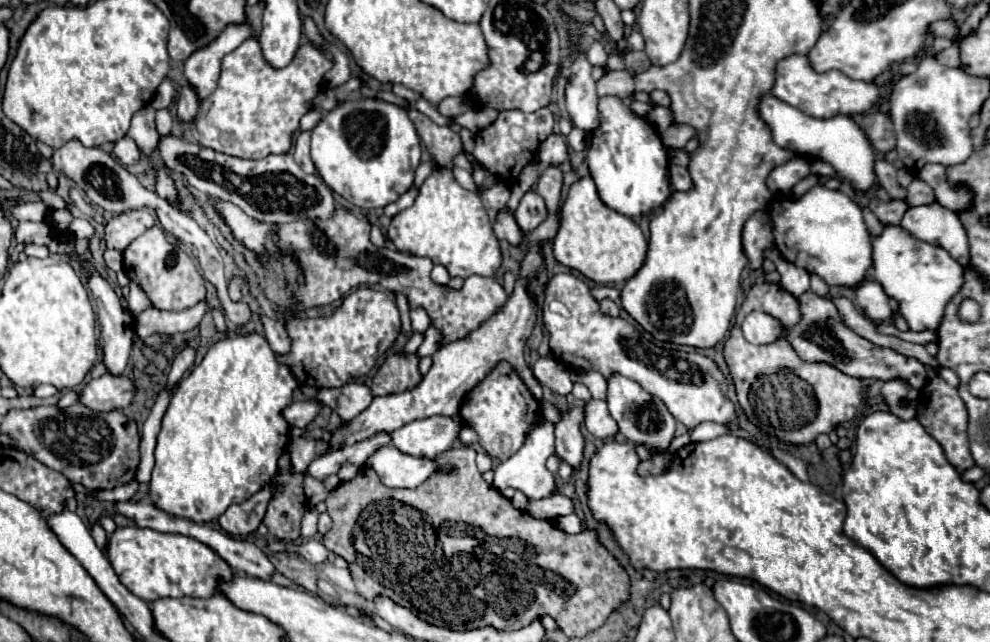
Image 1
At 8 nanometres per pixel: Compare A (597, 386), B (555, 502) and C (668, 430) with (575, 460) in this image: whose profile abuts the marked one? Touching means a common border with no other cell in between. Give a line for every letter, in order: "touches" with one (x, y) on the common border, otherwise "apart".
A: apart
B: apart
C: apart

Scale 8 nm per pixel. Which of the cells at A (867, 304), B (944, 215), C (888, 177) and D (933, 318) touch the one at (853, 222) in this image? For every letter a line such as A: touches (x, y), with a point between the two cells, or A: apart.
A: touches (861, 282)
B: apart
C: apart
D: touches (871, 253)

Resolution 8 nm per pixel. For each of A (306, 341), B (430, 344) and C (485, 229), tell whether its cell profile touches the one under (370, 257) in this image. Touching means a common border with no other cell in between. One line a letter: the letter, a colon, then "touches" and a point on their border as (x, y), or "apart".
A: touches (370, 286)
B: touches (438, 333)
C: touches (412, 254)

